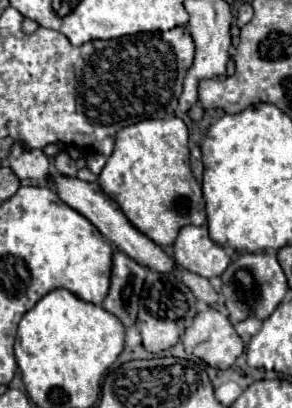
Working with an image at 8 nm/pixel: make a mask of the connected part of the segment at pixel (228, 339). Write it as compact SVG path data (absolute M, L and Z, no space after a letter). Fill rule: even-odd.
M214 308L196 314L190 328L186 328L182 344L188 354L198 356L218 370L230 368L244 352L244 342L236 334L228 316Z

